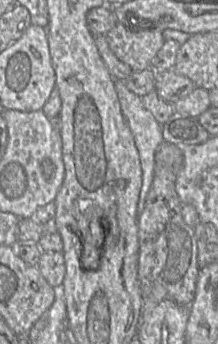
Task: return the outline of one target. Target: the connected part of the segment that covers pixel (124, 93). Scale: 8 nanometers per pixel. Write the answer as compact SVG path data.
M114 79L115 89L124 118L133 134L142 168L142 186L138 201L138 217L142 213L154 178L155 153L163 142L161 124L145 108L142 96L130 91L125 80Z

